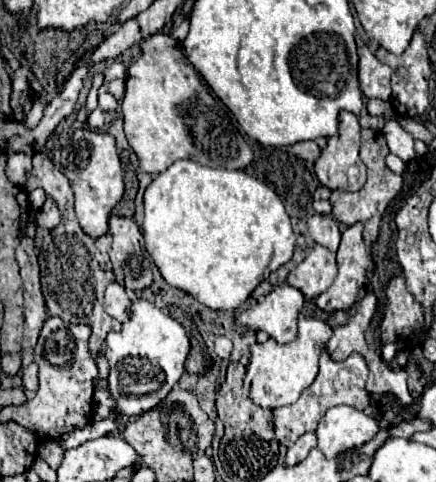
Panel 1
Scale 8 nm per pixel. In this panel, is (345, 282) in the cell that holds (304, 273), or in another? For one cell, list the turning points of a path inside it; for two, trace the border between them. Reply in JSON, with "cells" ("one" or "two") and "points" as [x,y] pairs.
{"cells":"two","points":[[314,301],[319,294],[325,293],[331,287],[331,284],[333,284],[337,277],[338,264],[336,253]]}

